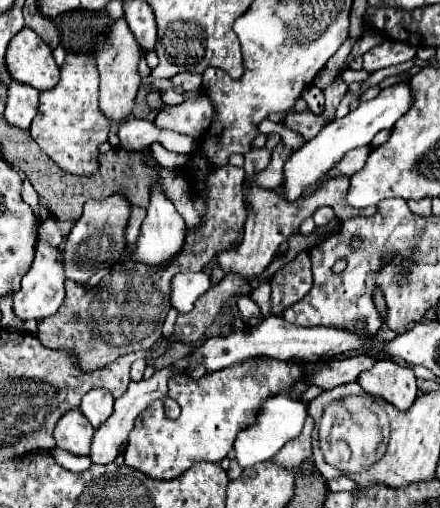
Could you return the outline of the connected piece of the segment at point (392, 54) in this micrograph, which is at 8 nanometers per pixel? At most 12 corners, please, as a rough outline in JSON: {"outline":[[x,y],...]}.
{"outline":[[384,41],[364,57],[364,71],[410,61],[412,45]]}

